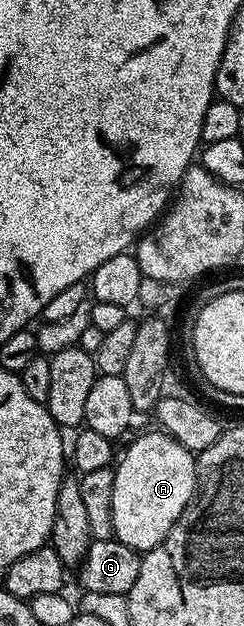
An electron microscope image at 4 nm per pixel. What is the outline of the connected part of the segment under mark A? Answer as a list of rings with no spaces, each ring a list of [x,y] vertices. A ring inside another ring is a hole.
[[[161,431],[136,438],[121,457],[116,461],[112,487],[114,536],[128,547],[145,551],[164,540],[188,507],[198,488],[198,463],[195,454]]]

